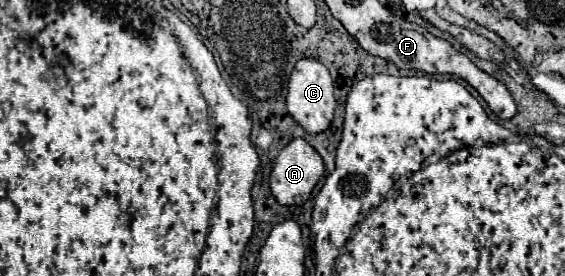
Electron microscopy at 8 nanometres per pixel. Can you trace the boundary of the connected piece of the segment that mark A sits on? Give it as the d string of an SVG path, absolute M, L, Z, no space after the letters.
M292 139L276 157L270 191L280 205L304 203L324 175L324 161L304 139Z

